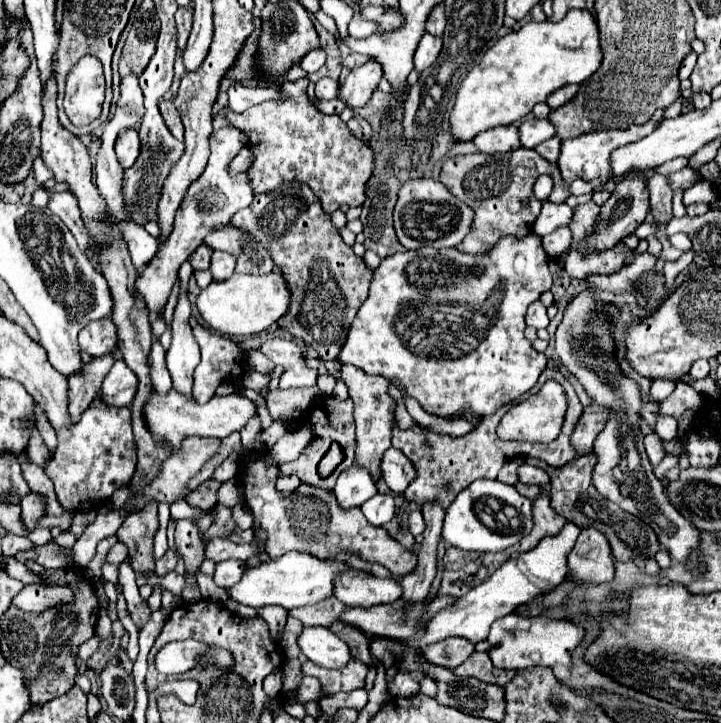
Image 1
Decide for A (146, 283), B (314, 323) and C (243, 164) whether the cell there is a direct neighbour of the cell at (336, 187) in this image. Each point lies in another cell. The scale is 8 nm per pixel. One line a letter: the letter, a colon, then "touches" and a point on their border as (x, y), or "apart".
A: touches (242, 130)
B: touches (304, 184)
C: touches (252, 156)

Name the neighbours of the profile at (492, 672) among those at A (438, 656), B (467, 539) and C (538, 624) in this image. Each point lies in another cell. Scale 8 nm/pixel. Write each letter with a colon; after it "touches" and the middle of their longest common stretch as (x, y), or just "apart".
A: touches (464, 661)
B: apart
C: touches (496, 665)

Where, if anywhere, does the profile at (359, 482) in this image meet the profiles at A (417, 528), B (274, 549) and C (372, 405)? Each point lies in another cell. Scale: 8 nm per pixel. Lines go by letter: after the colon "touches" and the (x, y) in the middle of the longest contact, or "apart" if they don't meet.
A: apart
B: touches (339, 505)
C: touches (366, 472)

